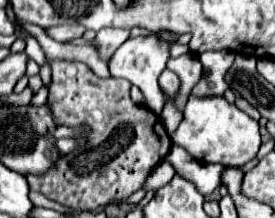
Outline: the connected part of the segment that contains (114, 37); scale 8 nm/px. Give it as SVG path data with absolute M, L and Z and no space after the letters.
M103 28L97 32L97 42L99 42L99 56L103 60L109 60L111 54L129 38L131 30L129 28Z

